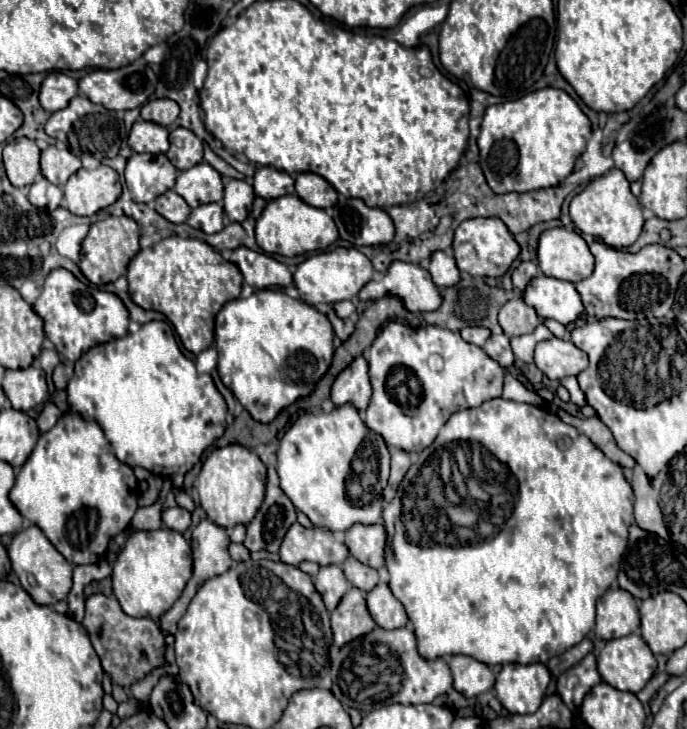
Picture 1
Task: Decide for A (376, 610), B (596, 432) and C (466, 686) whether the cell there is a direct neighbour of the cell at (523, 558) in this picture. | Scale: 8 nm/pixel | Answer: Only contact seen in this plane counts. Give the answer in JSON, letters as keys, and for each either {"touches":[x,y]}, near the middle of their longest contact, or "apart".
{"A":{"touches":[399,601]},"B":{"touches":[590,441]},"C":{"touches":[472,657]}}

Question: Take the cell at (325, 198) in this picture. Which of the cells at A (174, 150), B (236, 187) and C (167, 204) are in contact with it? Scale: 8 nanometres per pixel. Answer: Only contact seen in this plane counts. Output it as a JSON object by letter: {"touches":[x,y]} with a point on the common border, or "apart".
{"A":"apart","B":"apart","C":"apart"}

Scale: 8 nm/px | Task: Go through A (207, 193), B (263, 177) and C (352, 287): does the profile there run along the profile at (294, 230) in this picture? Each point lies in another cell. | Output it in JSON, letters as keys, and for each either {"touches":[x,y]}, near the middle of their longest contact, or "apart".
{"A":"apart","B":{"touches":[279,195]},"C":{"touches":[318,250]}}

